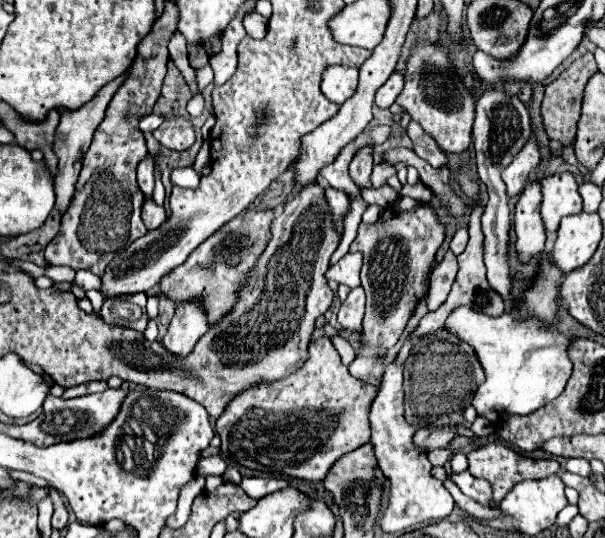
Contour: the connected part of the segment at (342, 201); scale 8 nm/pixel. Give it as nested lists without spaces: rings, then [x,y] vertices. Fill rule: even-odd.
[[[326,188],[326,200],[332,208],[332,216],[336,220],[336,226],[338,230],[342,230],[342,220],[344,220],[344,214],[348,212],[350,208],[350,200],[348,200],[348,194],[342,192],[342,190],[336,190],[336,188]]]

